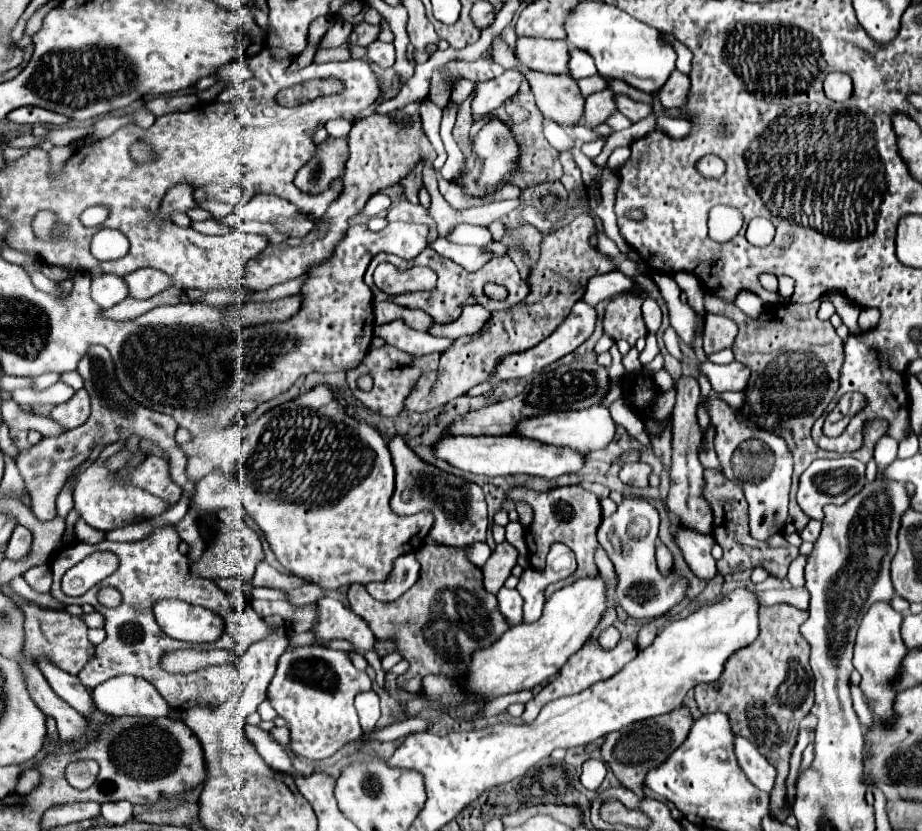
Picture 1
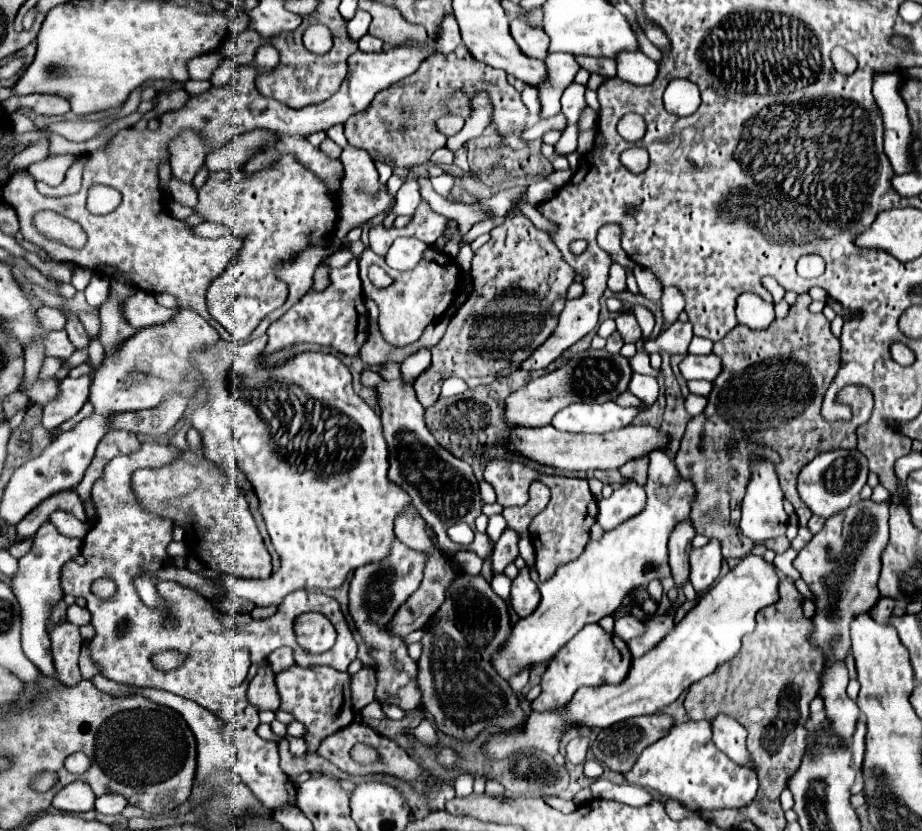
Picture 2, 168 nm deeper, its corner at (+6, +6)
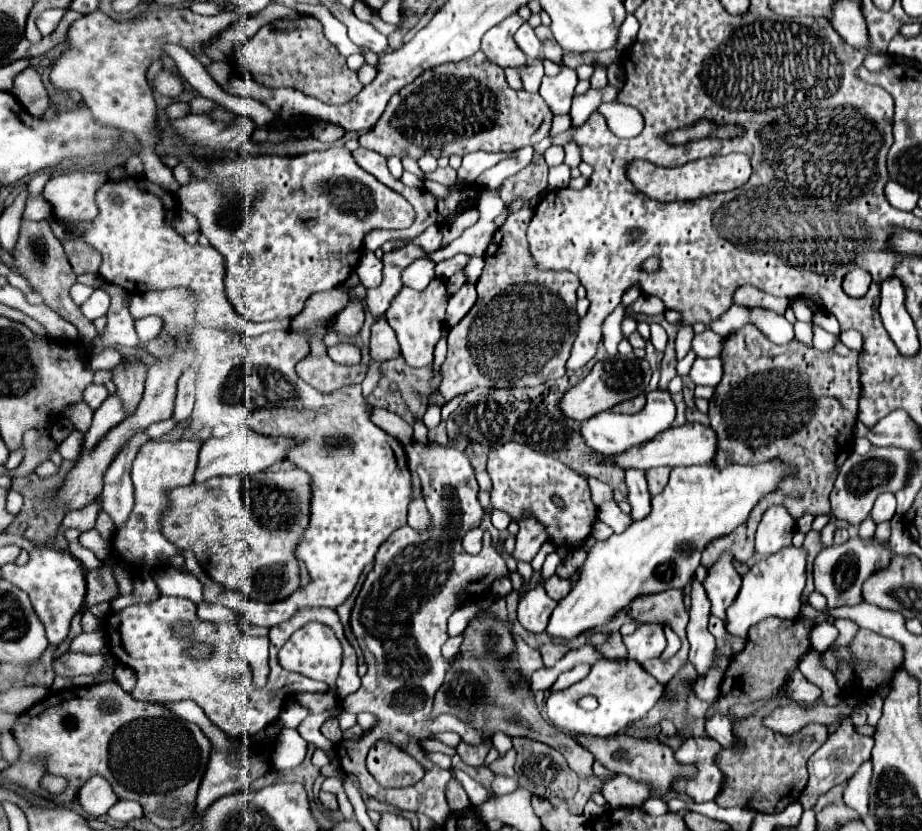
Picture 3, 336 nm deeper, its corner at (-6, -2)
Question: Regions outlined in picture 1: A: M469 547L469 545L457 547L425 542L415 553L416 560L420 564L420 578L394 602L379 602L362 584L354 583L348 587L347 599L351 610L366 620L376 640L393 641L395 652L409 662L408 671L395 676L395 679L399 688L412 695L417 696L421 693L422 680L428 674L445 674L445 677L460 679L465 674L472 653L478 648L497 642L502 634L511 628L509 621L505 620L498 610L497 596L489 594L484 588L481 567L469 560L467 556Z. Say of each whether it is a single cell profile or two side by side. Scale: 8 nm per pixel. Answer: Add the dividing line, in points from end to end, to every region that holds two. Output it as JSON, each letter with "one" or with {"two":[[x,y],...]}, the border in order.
{"A":"one"}

